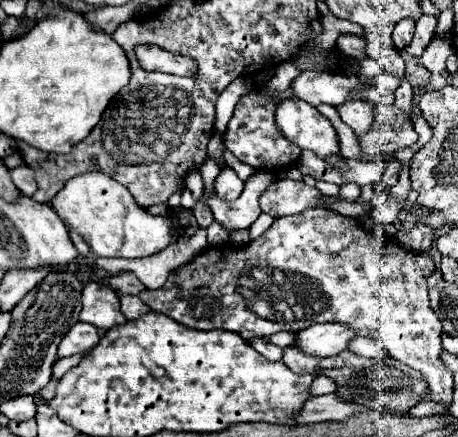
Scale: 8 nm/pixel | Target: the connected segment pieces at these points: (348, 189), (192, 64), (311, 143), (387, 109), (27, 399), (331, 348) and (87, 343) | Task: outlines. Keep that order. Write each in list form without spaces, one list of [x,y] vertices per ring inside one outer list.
[[[343,184],[339,196],[341,196],[343,200],[347,200],[347,202],[357,202],[359,192],[361,192],[361,186],[357,186],[357,184]]]
[[[138,45],[135,55],[141,67],[148,72],[161,72],[177,76],[193,76],[197,62],[189,56],[166,51],[157,45]]]
[[[285,100],[279,104],[275,118],[283,136],[299,148],[307,148],[319,158],[339,154],[335,128],[315,106],[305,104],[303,100]]]
[[[375,106],[373,126],[365,136],[359,136],[361,162],[381,162],[381,156],[391,156],[401,148],[417,142],[413,124],[397,106]]]
[[[17,396],[13,400],[7,400],[1,404],[1,414],[5,414],[9,420],[31,420],[35,416],[35,404],[33,396]]]
[[[313,324],[309,328],[303,328],[295,334],[293,346],[297,346],[307,356],[335,356],[343,350],[347,350],[347,342],[355,338],[355,332],[351,328],[345,328],[341,324]]]
[[[77,322],[67,336],[59,344],[59,358],[73,356],[73,354],[85,354],[99,342],[99,330],[93,324]]]

